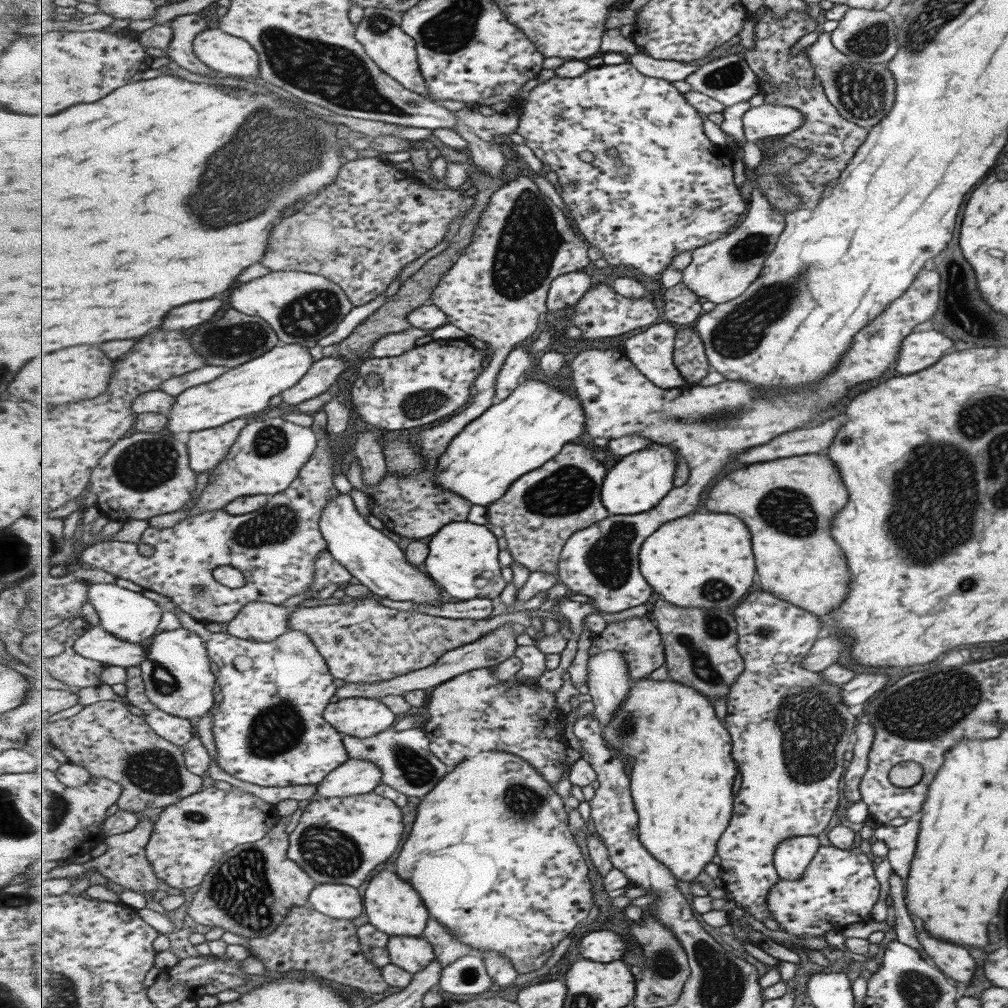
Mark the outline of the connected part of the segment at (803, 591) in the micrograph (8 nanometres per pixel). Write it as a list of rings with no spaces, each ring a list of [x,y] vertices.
[[[807,454],[787,460],[771,460],[767,464],[753,464],[749,468],[731,472],[729,476],[721,478],[717,486],[713,486],[709,498],[705,500],[705,508],[709,512],[735,514],[751,528],[761,578],[758,588],[791,602],[806,612],[821,616],[841,606],[841,600],[847,596],[847,560],[829,536],[829,520],[837,510],[845,508],[843,504],[847,503],[848,498],[849,493],[835,466],[825,456]]]

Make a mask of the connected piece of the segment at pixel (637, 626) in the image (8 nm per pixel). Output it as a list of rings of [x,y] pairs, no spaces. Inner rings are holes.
[[[648,613],[641,617],[632,617],[622,622],[613,622],[605,625],[602,634],[591,634],[592,643],[588,650],[589,656],[615,650],[622,653],[629,666],[630,678],[637,682],[649,679],[649,676],[666,664],[666,647],[664,646],[660,631],[652,616]]]

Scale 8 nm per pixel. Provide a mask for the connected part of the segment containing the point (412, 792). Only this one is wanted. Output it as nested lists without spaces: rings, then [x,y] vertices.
[[[392,727],[371,737],[344,735],[344,740],[350,758],[375,761],[383,769],[382,782],[409,796],[420,799],[427,796],[453,770],[431,752],[430,738],[422,727],[405,730],[393,730]]]

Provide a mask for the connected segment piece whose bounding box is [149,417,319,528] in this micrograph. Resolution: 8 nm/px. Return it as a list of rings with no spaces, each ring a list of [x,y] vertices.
[[[281,417],[253,421],[243,428],[225,460],[209,474],[208,484],[201,492],[197,503],[189,511],[155,516],[149,520],[149,526],[173,528],[187,516],[197,517],[203,512],[221,510],[242,496],[278,495],[299,478],[301,468],[309,462],[318,444],[319,438],[311,426],[293,424]]]

